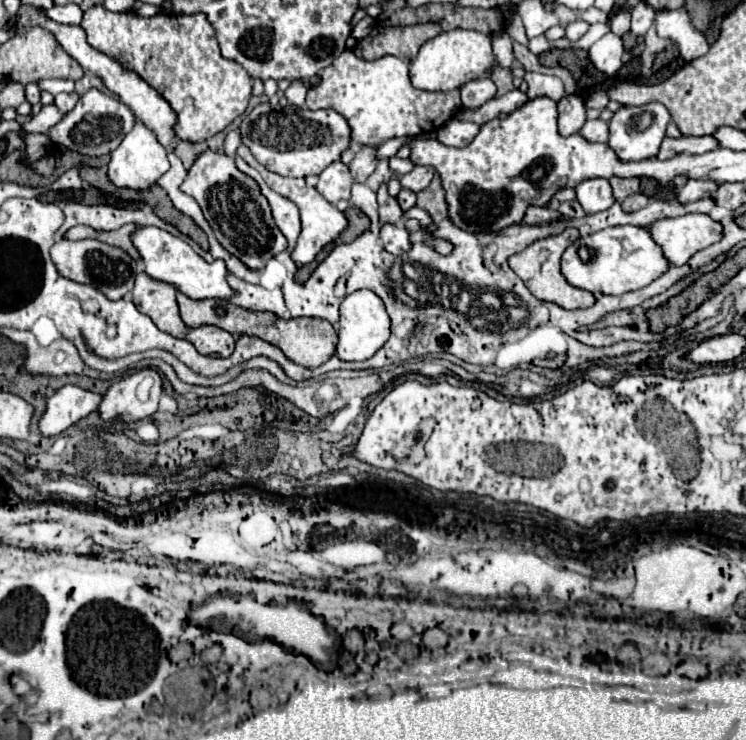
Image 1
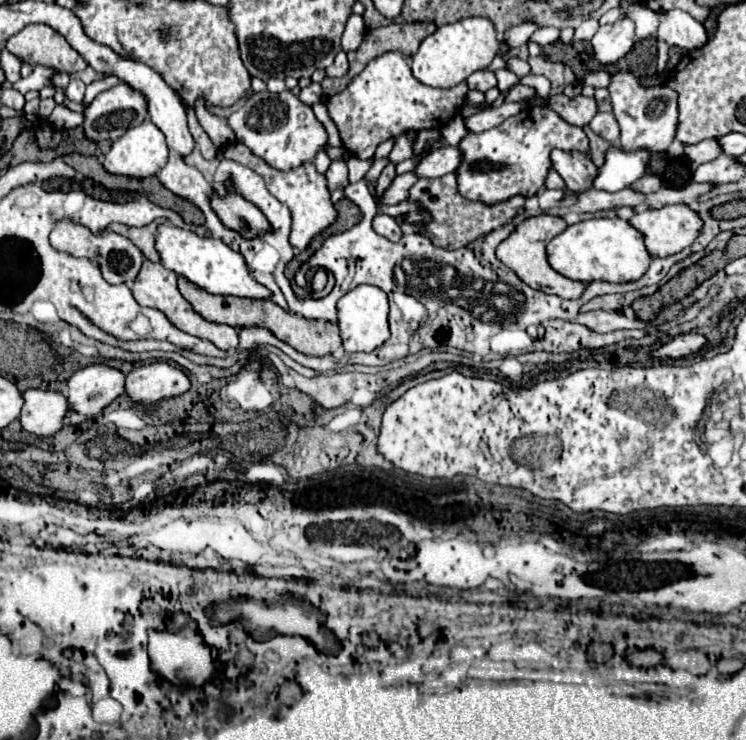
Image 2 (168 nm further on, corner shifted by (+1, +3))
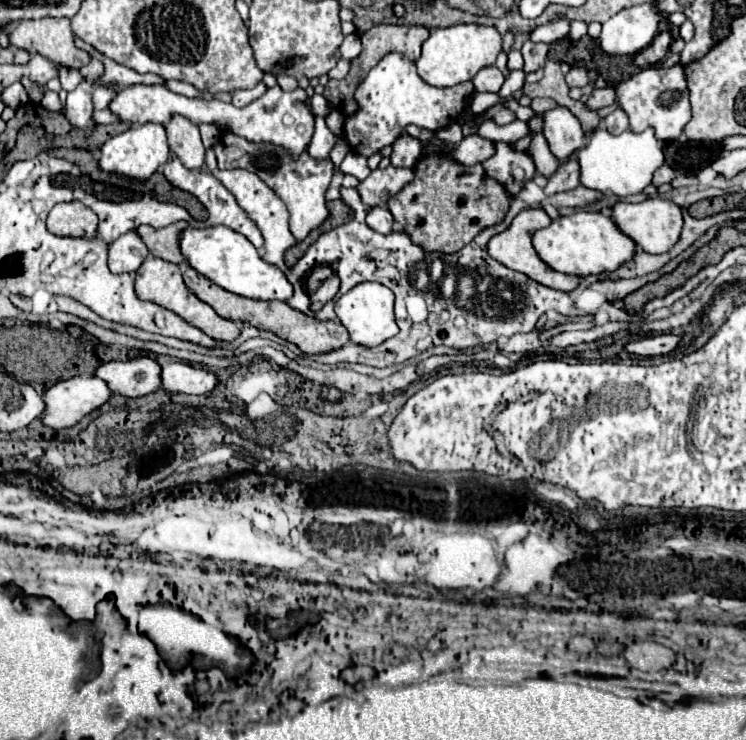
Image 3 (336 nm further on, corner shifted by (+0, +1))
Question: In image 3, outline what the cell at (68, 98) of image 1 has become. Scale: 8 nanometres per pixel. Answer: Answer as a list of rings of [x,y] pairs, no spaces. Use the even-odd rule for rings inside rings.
[[[84,80],[78,84],[76,90],[68,92],[64,114],[72,126],[86,128],[92,124],[92,120],[90,120],[92,110],[94,110],[92,108],[92,84]]]

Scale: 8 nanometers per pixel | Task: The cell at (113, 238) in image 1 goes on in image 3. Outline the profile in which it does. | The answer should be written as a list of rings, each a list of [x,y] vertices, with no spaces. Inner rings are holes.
[[[180,220],[180,222],[174,222],[170,226],[164,226],[164,228],[152,228],[152,226],[138,226],[136,228],[136,234],[142,238],[142,242],[146,244],[148,252],[156,258],[162,258],[166,262],[172,262],[172,264],[184,264],[184,258],[178,250],[178,234],[188,228],[188,222]]]

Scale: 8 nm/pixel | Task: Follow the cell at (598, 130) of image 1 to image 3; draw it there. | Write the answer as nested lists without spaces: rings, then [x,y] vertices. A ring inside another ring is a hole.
[[[616,108],[614,112],[610,112],[604,120],[602,120],[604,128],[610,132],[610,134],[622,134],[628,130],[628,118],[626,118],[626,112],[622,108]]]

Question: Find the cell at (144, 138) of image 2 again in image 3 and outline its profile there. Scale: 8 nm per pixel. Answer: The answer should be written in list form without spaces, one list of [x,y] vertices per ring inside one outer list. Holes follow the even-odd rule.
[[[150,122],[146,126],[136,126],[136,128],[126,130],[124,134],[110,138],[102,146],[100,168],[106,170],[106,172],[130,176],[130,178],[136,178],[136,180],[146,180],[158,170],[158,166],[162,166],[168,160],[168,156],[170,156],[170,148],[168,148],[168,142],[166,142],[164,126]]]

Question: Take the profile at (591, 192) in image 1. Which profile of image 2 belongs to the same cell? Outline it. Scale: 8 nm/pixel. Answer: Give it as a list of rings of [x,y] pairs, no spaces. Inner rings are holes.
[[[553,150],[551,152],[551,164],[559,172],[559,176],[565,180],[569,192],[573,192],[573,194],[589,190],[593,176],[597,174],[595,164],[583,152]]]

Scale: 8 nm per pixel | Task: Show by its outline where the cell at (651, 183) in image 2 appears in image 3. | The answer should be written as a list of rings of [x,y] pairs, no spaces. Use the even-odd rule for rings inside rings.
[[[662,166],[654,172],[654,178],[652,178],[652,184],[654,186],[662,186],[662,184],[670,184],[670,180],[674,178],[674,170],[670,166]]]

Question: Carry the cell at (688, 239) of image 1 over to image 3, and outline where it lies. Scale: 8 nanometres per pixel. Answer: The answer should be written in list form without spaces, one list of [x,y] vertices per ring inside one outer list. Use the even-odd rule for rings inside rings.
[[[648,198],[644,202],[638,204],[628,204],[628,202],[618,202],[612,208],[612,218],[616,222],[616,226],[628,236],[632,238],[638,248],[642,248],[648,254],[664,254],[668,252],[680,238],[682,232],[682,210],[680,206],[676,206],[670,200],[662,200],[662,198]]]

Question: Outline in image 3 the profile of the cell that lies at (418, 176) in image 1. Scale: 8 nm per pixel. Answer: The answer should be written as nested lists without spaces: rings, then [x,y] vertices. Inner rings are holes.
[[[476,134],[472,136],[466,136],[462,138],[462,142],[446,152],[446,156],[452,160],[452,162],[458,162],[462,166],[474,166],[474,164],[480,164],[484,162],[486,158],[490,158],[494,154],[494,144],[490,140],[482,140],[478,138]]]

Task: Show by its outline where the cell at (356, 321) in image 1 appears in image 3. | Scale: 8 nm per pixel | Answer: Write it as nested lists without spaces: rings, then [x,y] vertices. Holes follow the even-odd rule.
[[[362,282],[336,300],[336,314],[342,322],[342,326],[348,330],[350,340],[354,344],[360,344],[366,348],[378,346],[398,334],[398,326],[394,322],[392,308],[394,308],[394,294],[378,282]]]

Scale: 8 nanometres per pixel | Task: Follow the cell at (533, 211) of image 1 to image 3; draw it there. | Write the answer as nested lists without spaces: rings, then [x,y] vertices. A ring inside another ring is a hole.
[[[444,152],[426,154],[418,162],[414,166],[414,182],[404,186],[388,202],[394,220],[404,226],[404,232],[416,246],[426,252],[454,254],[472,242],[472,238],[484,228],[504,220],[510,208],[510,196],[496,182],[482,182],[480,164],[458,166],[456,162],[450,162]]]

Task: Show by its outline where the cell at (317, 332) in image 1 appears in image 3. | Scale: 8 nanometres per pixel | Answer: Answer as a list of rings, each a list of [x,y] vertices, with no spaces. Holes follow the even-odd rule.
[[[190,268],[184,270],[184,284],[202,302],[212,306],[218,316],[222,316],[226,320],[232,320],[232,322],[250,322],[258,330],[274,332],[282,340],[288,340],[288,342],[296,344],[304,354],[332,352],[332,350],[342,348],[350,340],[346,328],[338,320],[334,320],[334,322],[320,322],[316,318],[310,318],[310,316],[290,308],[286,302],[280,302],[280,300],[266,300],[264,302],[264,300],[252,300],[252,298],[242,298],[238,294],[230,294],[230,292],[222,290],[220,286],[214,286],[208,278],[202,278],[196,270],[190,270]]]

